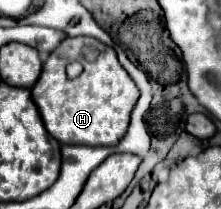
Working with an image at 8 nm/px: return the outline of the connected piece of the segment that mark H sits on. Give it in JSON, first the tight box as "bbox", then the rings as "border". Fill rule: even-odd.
{"bbox":[32,36,138,146],"border":[[[66,36],[48,56],[48,60],[44,62],[42,66],[42,74],[38,78],[38,82],[34,84],[32,88],[32,100],[36,102],[38,110],[40,110],[40,116],[44,120],[44,126],[46,130],[60,142],[60,144],[90,144],[90,146],[114,146],[116,142],[120,142],[120,138],[126,134],[128,130],[128,124],[130,124],[130,112],[138,100],[138,88],[136,84],[132,82],[132,78],[128,76],[128,72],[120,66],[118,58],[116,58],[116,52],[102,44],[100,40],[96,38],[90,38],[90,36],[76,36],[76,38],[70,38]],[[82,46],[94,46],[98,50],[98,56],[96,60],[86,60],[82,58]],[[78,60],[84,70],[78,78],[70,80],[66,76],[66,66],[70,62]]]}

